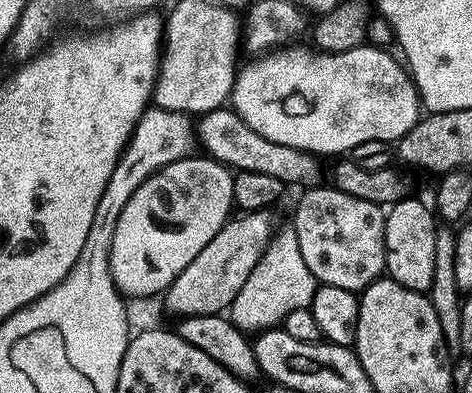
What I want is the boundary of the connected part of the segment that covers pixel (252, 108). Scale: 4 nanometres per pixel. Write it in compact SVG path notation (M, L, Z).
M288 44L252 57L251 63L236 73L230 105L241 116L241 120L245 120L253 132L261 132L265 140L289 144L289 148L308 150L316 156L343 156L357 148L357 144L365 144L365 140L398 143L405 132L409 132L409 128L419 122L419 89L415 87L415 80L406 65L398 57L395 59L390 49L364 44L345 52L324 54L316 52L310 45L299 45L303 44Z

